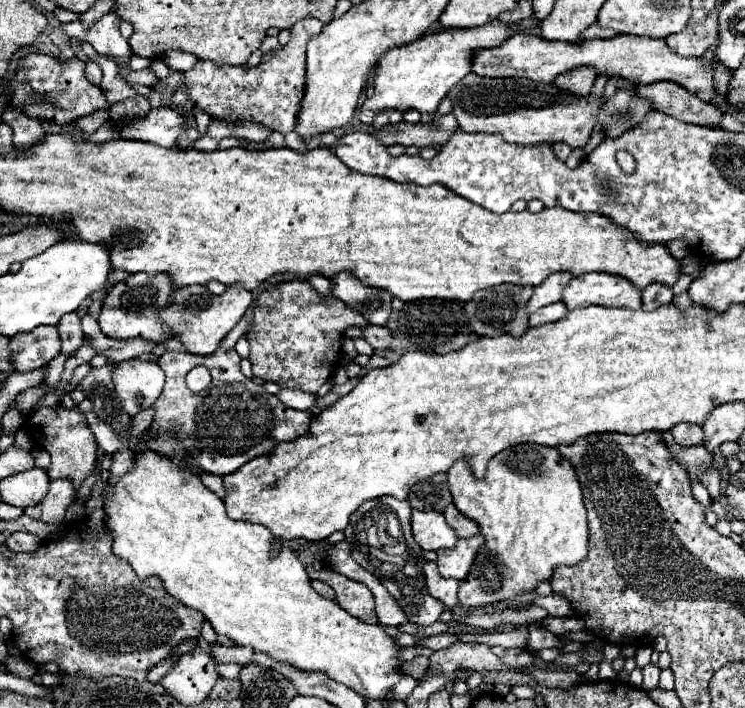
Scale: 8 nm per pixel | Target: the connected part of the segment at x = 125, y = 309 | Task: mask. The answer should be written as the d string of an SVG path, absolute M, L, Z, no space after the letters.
M144 272L130 274L128 278L114 284L110 288L108 296L104 298L100 318L98 318L102 332L108 338L114 338L114 340L146 338L146 340L152 340L152 342L162 342L162 340L170 338L172 334L170 334L168 326L162 324L156 314L162 306L166 306L170 302L172 290L174 290L174 284L172 284L168 274L158 274L158 276L148 276Z

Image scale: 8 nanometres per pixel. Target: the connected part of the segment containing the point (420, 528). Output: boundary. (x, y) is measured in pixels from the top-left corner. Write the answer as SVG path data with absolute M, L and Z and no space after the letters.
M412 512L412 534L422 550L440 550L456 544L454 530L440 512Z

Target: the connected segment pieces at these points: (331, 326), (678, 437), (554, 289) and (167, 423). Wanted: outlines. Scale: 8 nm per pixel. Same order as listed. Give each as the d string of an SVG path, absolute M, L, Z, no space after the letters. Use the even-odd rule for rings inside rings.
M290 280L278 286L270 286L256 298L254 314L252 314L252 324L246 332L248 344L250 344L250 356L248 360L252 362L252 372L254 376L266 380L266 382L276 382L282 388L298 388L302 392L316 392L322 384L328 382L328 378L342 366L342 340L344 332L350 326L370 326L366 318L356 308L346 306L342 300L334 296L324 296L318 294L308 280Z
M676 424L670 434L674 436L674 442L678 442L680 446L696 446L696 444L702 444L702 428L696 426L696 424Z
M550 274L540 286L534 288L534 294L530 298L530 302L526 304L526 312L532 314L542 306L554 304L560 300L562 290L566 288L566 284L572 280L572 274Z
M218 348L206 358L194 358L184 352L166 352L160 356L158 366L166 374L166 384L160 398L154 402L154 420L150 430L172 432L180 438L184 450L190 454L192 464L216 476L236 472L252 458L274 450L280 442L290 442L308 434L308 424L314 418L310 412L286 408L274 394L268 394L260 384L254 384L240 372L240 356L236 350ZM194 366L206 366L212 382L202 392L190 392L184 376Z

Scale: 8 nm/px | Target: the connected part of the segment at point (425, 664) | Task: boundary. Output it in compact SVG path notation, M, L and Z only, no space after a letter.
M417 656L414 659L402 662L400 670L403 674L408 674L416 680L420 680L429 668L429 658Z

